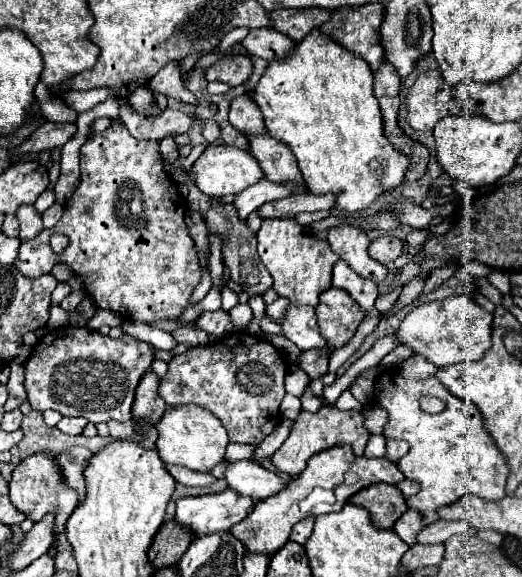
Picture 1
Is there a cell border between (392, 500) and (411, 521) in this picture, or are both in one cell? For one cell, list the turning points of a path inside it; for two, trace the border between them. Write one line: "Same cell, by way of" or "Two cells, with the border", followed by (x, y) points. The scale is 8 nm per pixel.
Two cells, with the border (393, 529), (394, 524), (409, 509)

